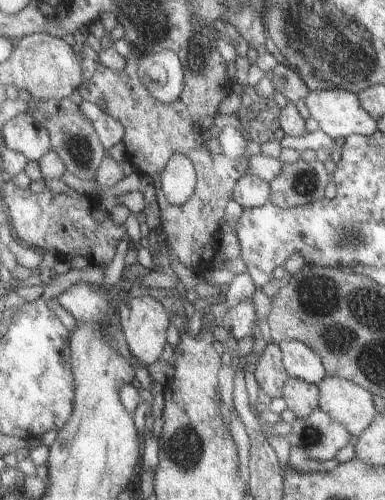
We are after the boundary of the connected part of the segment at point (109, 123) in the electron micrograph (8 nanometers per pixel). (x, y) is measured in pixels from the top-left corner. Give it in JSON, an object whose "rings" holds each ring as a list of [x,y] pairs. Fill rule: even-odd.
{"rings":[[[84,100],[81,104],[84,115],[94,123],[102,143],[109,150],[125,142],[126,127],[114,115],[104,111],[100,105]]]}

